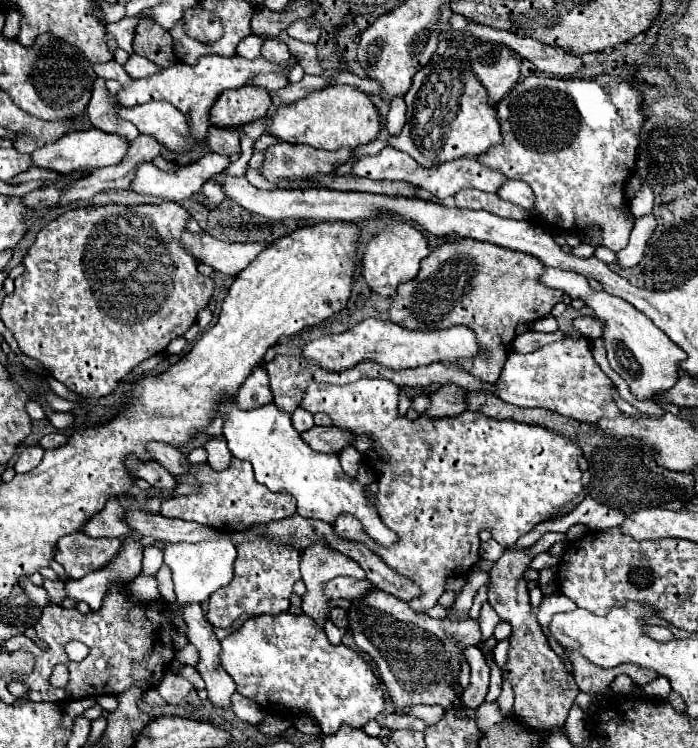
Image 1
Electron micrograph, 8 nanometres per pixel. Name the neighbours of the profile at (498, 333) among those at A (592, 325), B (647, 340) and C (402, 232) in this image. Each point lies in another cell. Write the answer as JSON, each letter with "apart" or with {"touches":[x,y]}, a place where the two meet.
{"A":"apart","B":{"touches":[549,286]},"C":{"touches":[412,278]}}

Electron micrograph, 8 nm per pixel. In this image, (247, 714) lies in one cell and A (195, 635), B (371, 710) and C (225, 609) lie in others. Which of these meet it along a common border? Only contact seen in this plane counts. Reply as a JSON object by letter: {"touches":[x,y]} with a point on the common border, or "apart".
{"A":{"touches":[230,698]},"B":{"touches":[252,700]},"C":"apart"}

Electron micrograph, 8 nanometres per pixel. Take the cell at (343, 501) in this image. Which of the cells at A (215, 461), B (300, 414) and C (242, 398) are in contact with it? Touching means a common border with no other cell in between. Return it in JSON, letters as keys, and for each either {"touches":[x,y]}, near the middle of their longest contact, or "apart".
{"A":{"touches":[227,446]},"B":{"touches":[293,425]},"C":{"touches":[250,409]}}

